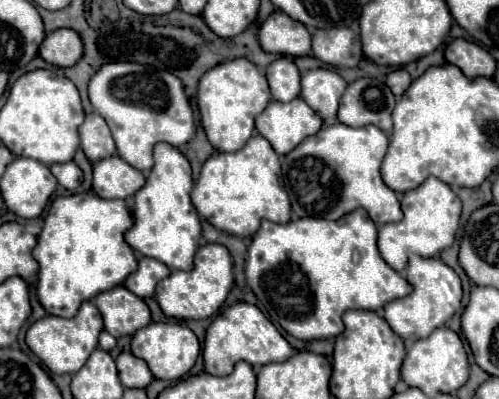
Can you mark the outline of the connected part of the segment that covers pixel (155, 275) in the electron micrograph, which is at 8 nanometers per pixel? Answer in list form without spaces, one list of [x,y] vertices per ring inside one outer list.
[[[141,257],[137,271],[131,273],[131,275],[125,279],[125,287],[127,287],[131,293],[135,293],[137,297],[147,299],[147,297],[153,297],[157,283],[159,283],[161,279],[165,279],[165,277],[169,277],[167,265],[163,265],[163,263],[157,261],[157,259],[151,259],[151,257]]]

